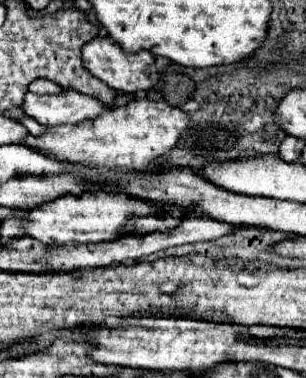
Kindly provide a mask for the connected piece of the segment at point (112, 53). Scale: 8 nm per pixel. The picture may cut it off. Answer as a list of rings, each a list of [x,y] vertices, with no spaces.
[[[96,37],[96,39],[92,39],[92,43],[88,43],[84,47],[84,67],[94,77],[104,81],[110,89],[122,91],[122,93],[128,93],[128,95],[134,95],[134,93],[140,93],[140,91],[150,91],[160,79],[152,53],[148,53],[148,51],[126,53],[112,37]]]

